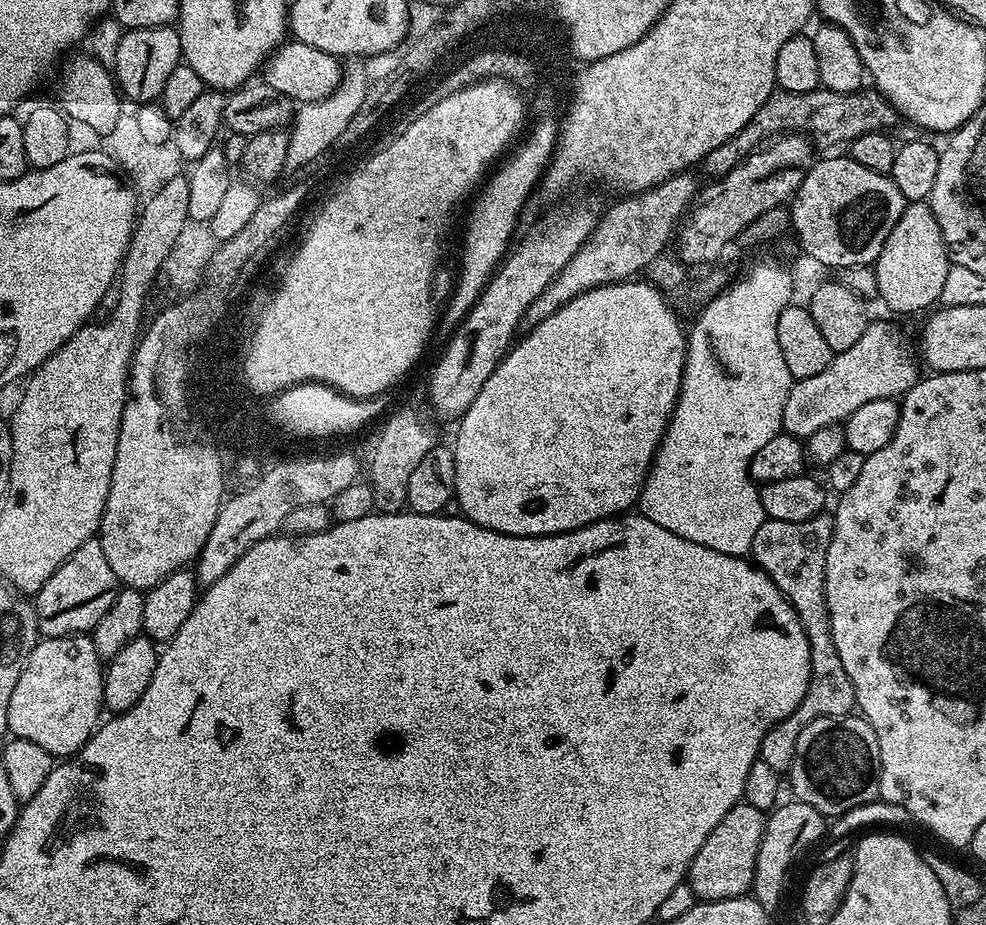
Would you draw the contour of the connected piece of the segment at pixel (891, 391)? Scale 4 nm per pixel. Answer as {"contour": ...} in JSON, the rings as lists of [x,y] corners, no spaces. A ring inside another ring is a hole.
{"contour":[[[884,320],[869,323],[866,334],[862,334],[850,350],[835,353],[826,370],[814,374],[814,378],[802,378],[793,383],[782,410],[783,431],[807,438],[824,426],[847,420],[858,406],[874,402],[874,398],[903,397],[921,379],[919,367],[917,349],[913,345],[911,348],[898,329],[891,328]]]}

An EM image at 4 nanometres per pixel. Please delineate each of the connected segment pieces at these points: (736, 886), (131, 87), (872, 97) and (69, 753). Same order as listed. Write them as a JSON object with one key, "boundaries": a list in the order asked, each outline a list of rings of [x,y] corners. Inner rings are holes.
{"boundaries":[[[[741,802],[730,809],[726,818],[722,818],[722,822],[714,826],[714,830],[710,830],[706,842],[702,842],[698,854],[694,854],[686,877],[686,883],[694,890],[697,901],[725,900],[749,895],[765,819],[765,813]]],[[[164,25],[127,29],[112,55],[112,70],[117,87],[127,99],[129,97],[136,104],[153,103],[159,99],[171,71],[177,68],[181,60],[180,34],[175,27]]],[[[818,87],[812,92],[773,91],[770,99],[754,114],[754,118],[734,138],[730,138],[722,146],[718,146],[709,156],[704,157],[702,168],[709,172],[709,177],[724,176],[734,166],[744,161],[745,156],[756,151],[765,142],[779,137],[781,134],[796,134],[806,130],[817,145],[832,148],[835,144],[847,146],[854,138],[867,132],[882,132],[891,129],[891,124],[898,120],[898,113],[881,92],[861,90],[838,94]]],[[[81,634],[78,636],[50,636],[41,639],[37,643],[36,648],[28,656],[26,666],[22,670],[22,674],[18,678],[18,686],[14,686],[14,694],[10,694],[10,706],[8,707],[8,731],[17,740],[25,740],[26,742],[35,742],[38,746],[42,746],[42,750],[46,750],[53,758],[71,758],[80,751],[83,746],[91,738],[92,733],[96,731],[101,723],[102,709],[104,708],[104,669],[105,665],[100,659],[98,650],[94,650],[94,642],[91,635]]]]}

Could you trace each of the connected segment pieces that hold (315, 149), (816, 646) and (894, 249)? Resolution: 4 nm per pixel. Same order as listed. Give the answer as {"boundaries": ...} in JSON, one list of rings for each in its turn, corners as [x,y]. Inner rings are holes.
{"boundaries":[[[[352,58],[343,65],[340,84],[324,100],[313,104],[302,104],[295,109],[294,119],[290,124],[288,137],[288,157],[285,160],[285,169],[304,170],[309,165],[316,163],[336,143],[342,130],[349,125],[362,100],[366,98],[369,80],[363,72],[359,59]]],[[[827,514],[813,516],[808,521],[778,521],[769,518],[764,519],[762,526],[758,526],[758,534],[754,534],[754,546],[750,553],[750,559],[757,568],[761,568],[769,578],[776,583],[778,590],[791,602],[795,608],[798,618],[802,622],[804,632],[808,636],[808,645],[812,647],[812,673],[806,690],[806,698],[782,722],[778,722],[768,730],[766,738],[762,738],[759,759],[766,762],[775,772],[787,773],[788,767],[792,764],[792,755],[798,742],[798,734],[810,722],[814,722],[823,716],[847,716],[856,708],[856,695],[854,686],[850,682],[850,674],[842,667],[842,658],[838,658],[838,649],[834,646],[834,638],[830,630],[830,614],[826,606],[826,550],[832,541],[833,517]]],[[[905,203],[903,214],[898,222],[894,222],[890,238],[886,238],[874,261],[879,299],[884,299],[885,306],[896,312],[920,312],[928,307],[931,309],[942,294],[949,263],[948,249],[944,246],[942,230],[934,218],[931,203]]]]}

